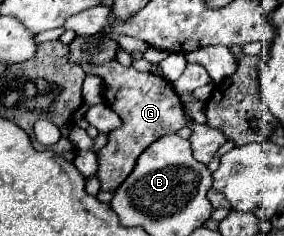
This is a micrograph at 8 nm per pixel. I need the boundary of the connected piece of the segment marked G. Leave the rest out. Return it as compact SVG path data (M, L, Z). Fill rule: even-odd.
M111 60L101 66L91 66L91 72L99 74L105 80L107 84L105 100L123 120L123 126L119 130L109 132L107 146L97 152L97 158L99 158L97 178L101 180L101 190L115 192L135 168L135 162L141 156L141 152L157 138L183 128L187 120L185 120L183 104L173 84L159 74L137 72L133 66L125 68L117 60Z

